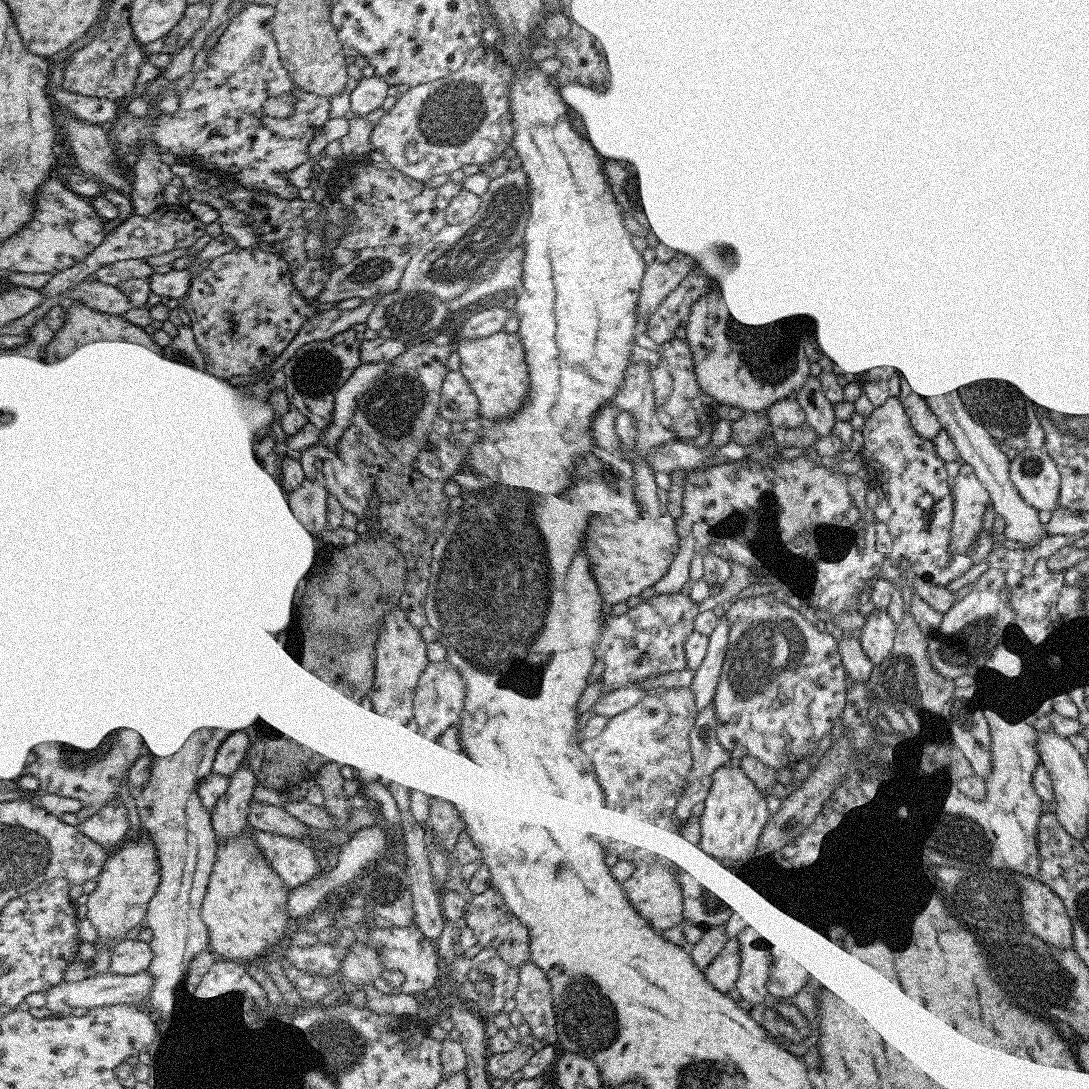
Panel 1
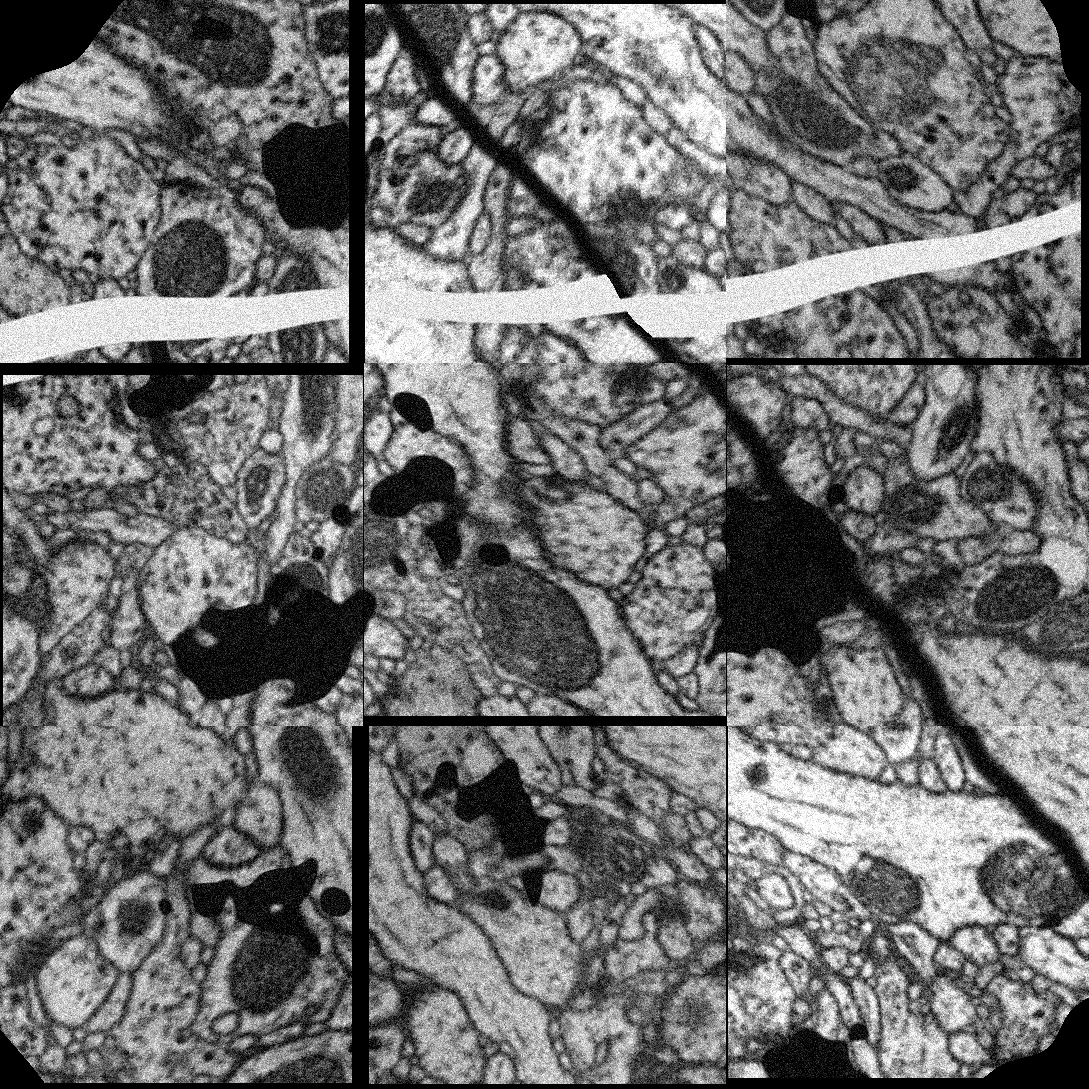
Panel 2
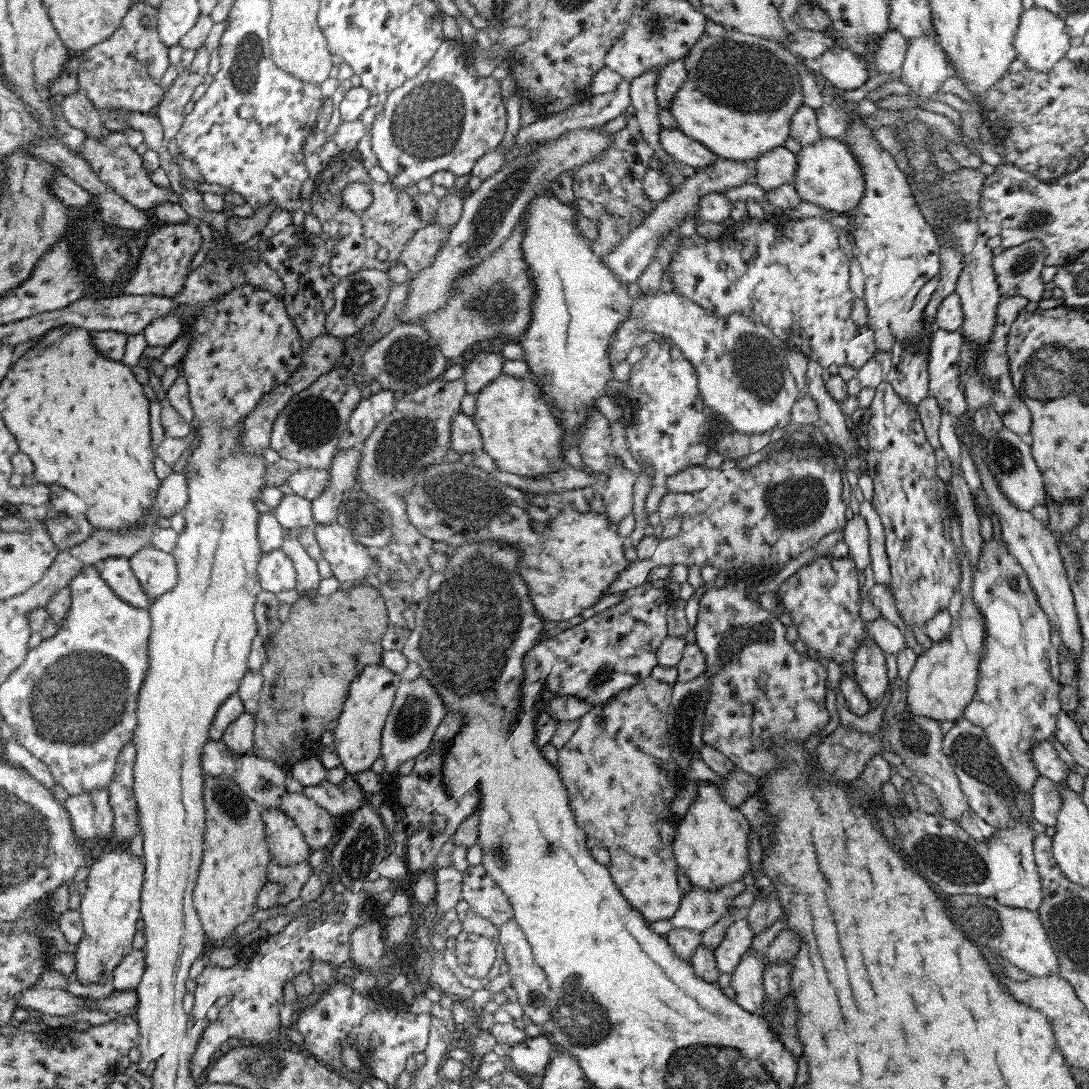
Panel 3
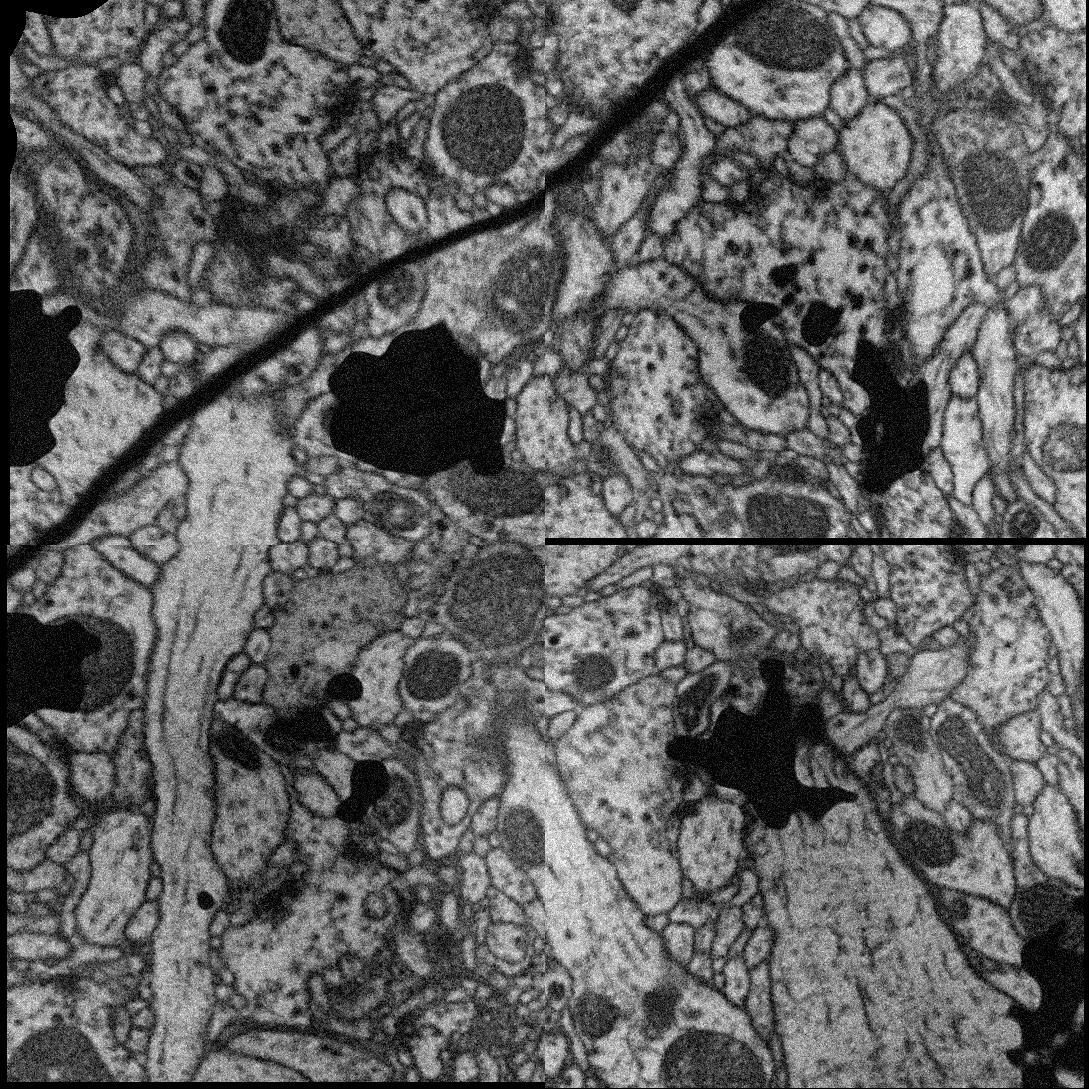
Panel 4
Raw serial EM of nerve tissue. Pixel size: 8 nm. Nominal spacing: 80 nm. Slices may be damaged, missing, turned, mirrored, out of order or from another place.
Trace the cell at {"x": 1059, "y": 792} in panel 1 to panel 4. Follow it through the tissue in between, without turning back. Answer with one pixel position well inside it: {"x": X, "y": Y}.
{"x": 1054, "y": 841}

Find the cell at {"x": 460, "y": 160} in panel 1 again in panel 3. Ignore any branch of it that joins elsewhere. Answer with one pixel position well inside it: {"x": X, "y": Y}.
{"x": 446, "y": 116}

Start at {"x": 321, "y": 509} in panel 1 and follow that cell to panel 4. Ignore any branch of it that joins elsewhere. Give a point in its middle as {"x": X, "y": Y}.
{"x": 290, "y": 555}

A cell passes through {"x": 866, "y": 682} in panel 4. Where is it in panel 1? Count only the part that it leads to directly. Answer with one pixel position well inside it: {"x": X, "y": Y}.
{"x": 877, "y": 635}

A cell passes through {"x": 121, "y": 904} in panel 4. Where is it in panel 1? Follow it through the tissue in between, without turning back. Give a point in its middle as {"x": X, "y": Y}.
{"x": 119, "y": 903}

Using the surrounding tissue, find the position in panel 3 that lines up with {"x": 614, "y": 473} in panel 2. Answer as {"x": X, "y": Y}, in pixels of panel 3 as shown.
{"x": 644, "y": 513}

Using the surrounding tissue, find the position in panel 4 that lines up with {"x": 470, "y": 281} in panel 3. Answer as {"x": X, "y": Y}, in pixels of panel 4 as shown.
{"x": 507, "y": 273}

